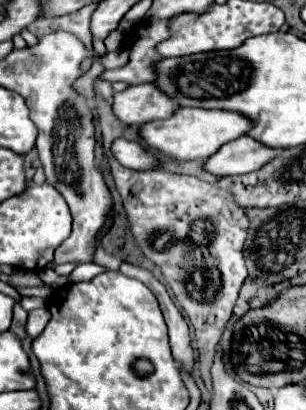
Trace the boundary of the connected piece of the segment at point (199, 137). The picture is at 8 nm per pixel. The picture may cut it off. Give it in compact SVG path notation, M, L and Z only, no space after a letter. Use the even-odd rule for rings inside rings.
M182 107L168 119L146 123L140 129L140 135L142 135L144 145L150 151L154 151L162 157L172 157L176 161L192 161L192 159L212 157L224 143L244 137L252 127L254 127L254 123L236 111Z

